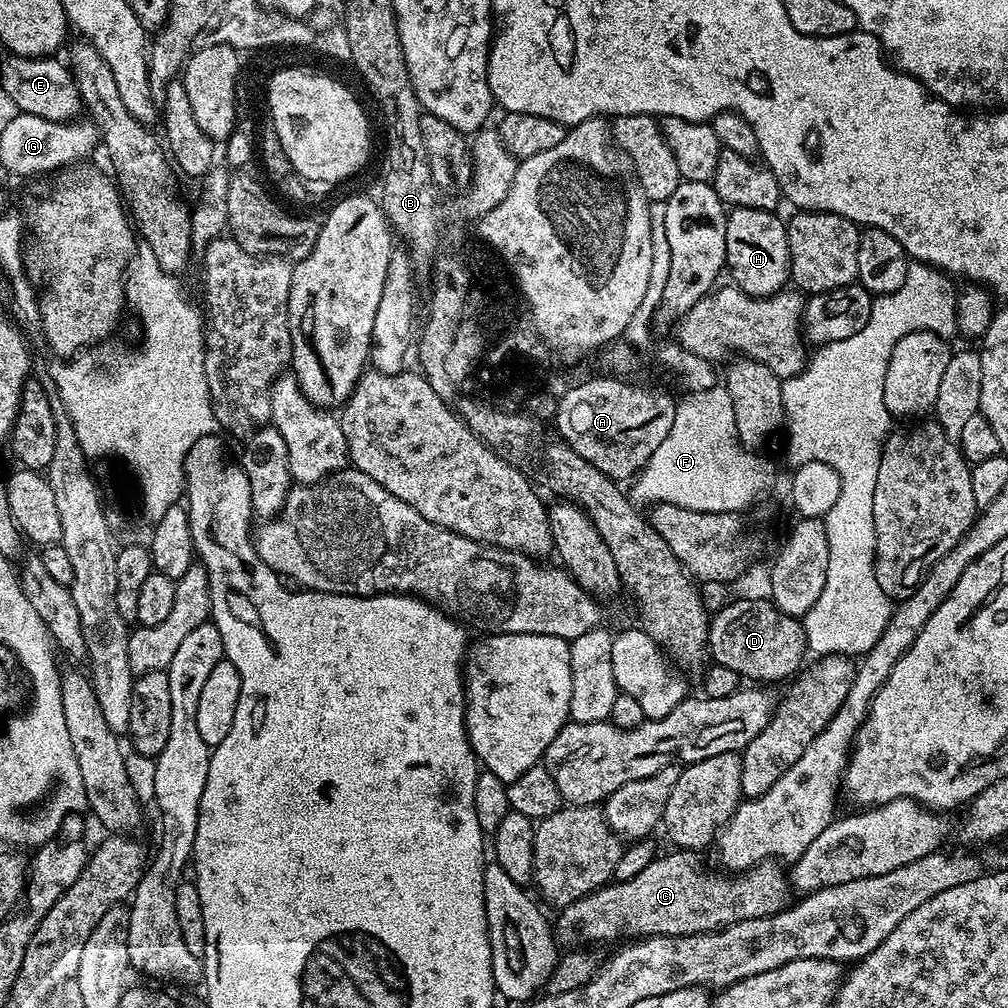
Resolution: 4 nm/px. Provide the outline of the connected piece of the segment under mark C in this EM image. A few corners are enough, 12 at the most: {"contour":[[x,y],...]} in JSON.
{"contour":[[672,850],[562,908],[561,945],[696,936],[789,907],[775,859]]}

